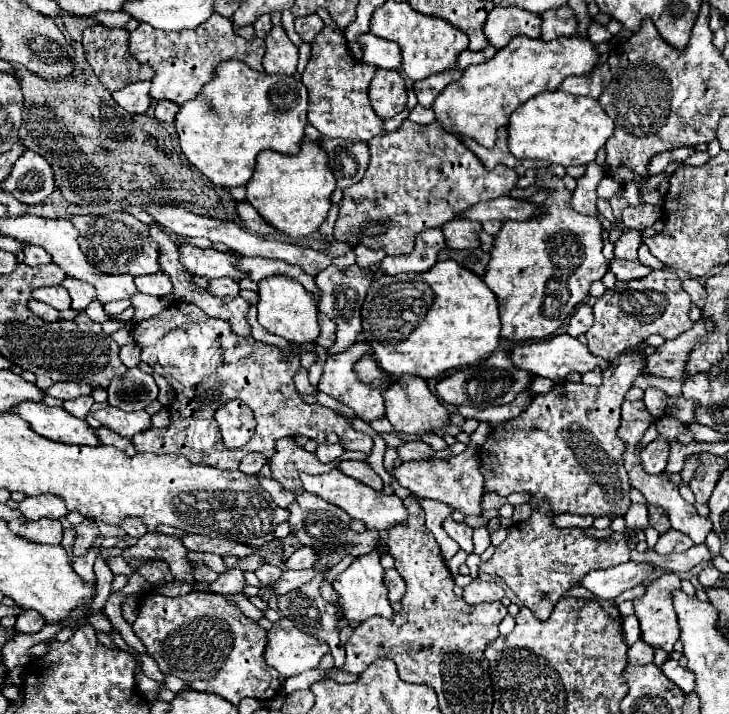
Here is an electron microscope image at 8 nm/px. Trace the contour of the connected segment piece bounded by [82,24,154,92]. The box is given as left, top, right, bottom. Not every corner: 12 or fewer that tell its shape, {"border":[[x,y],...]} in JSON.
{"border":[[94,24],[84,52],[100,82],[118,88],[152,80],[128,52],[128,32]]}

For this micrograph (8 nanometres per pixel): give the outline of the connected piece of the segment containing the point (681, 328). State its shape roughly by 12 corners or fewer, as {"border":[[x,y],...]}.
{"border":[[672,270],[616,282],[594,304],[588,348],[614,360],[688,328]]}

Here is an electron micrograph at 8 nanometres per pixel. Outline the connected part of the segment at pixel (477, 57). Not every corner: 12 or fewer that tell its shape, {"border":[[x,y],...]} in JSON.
{"border":[[492,46],[480,52],[464,50],[458,68],[488,62],[498,50]]}

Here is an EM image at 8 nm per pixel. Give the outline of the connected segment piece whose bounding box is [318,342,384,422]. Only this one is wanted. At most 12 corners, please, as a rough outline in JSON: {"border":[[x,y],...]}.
{"border":[[366,342],[328,356],[318,390],[364,422],[384,416],[380,388],[360,382],[352,366]]}

